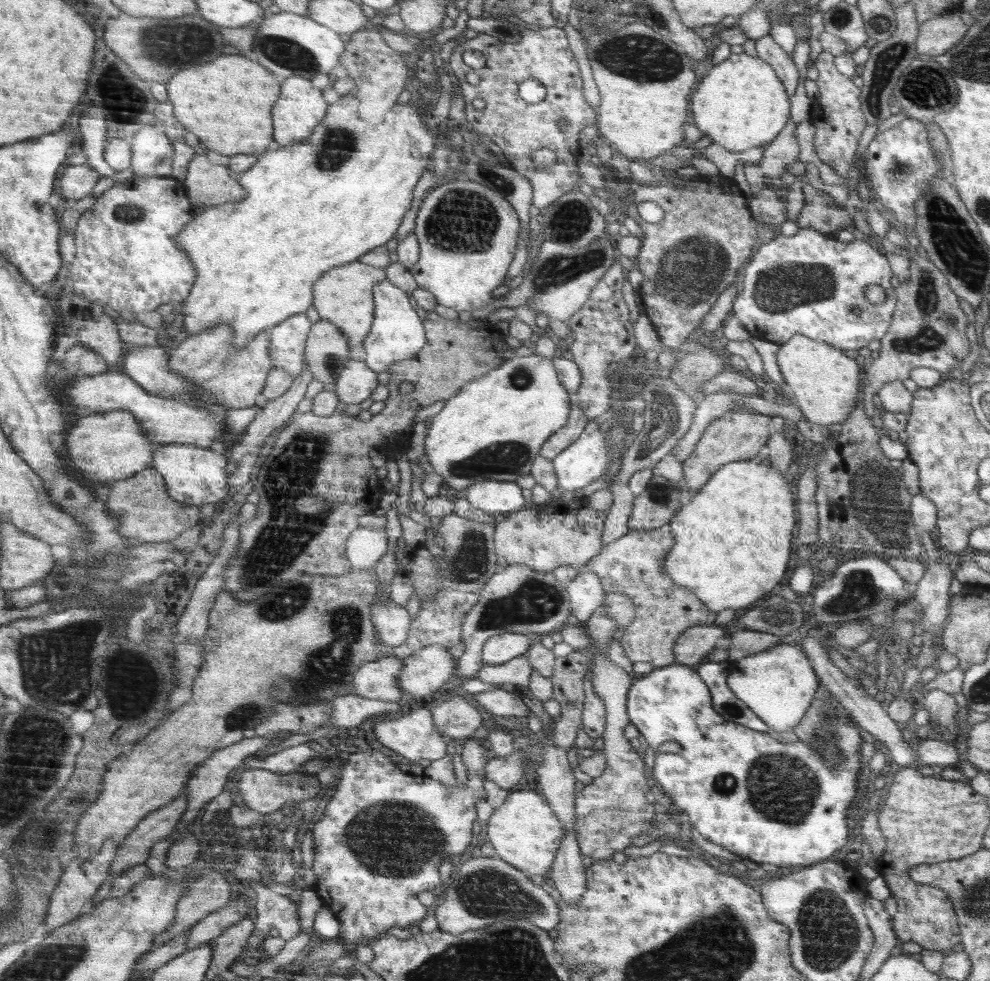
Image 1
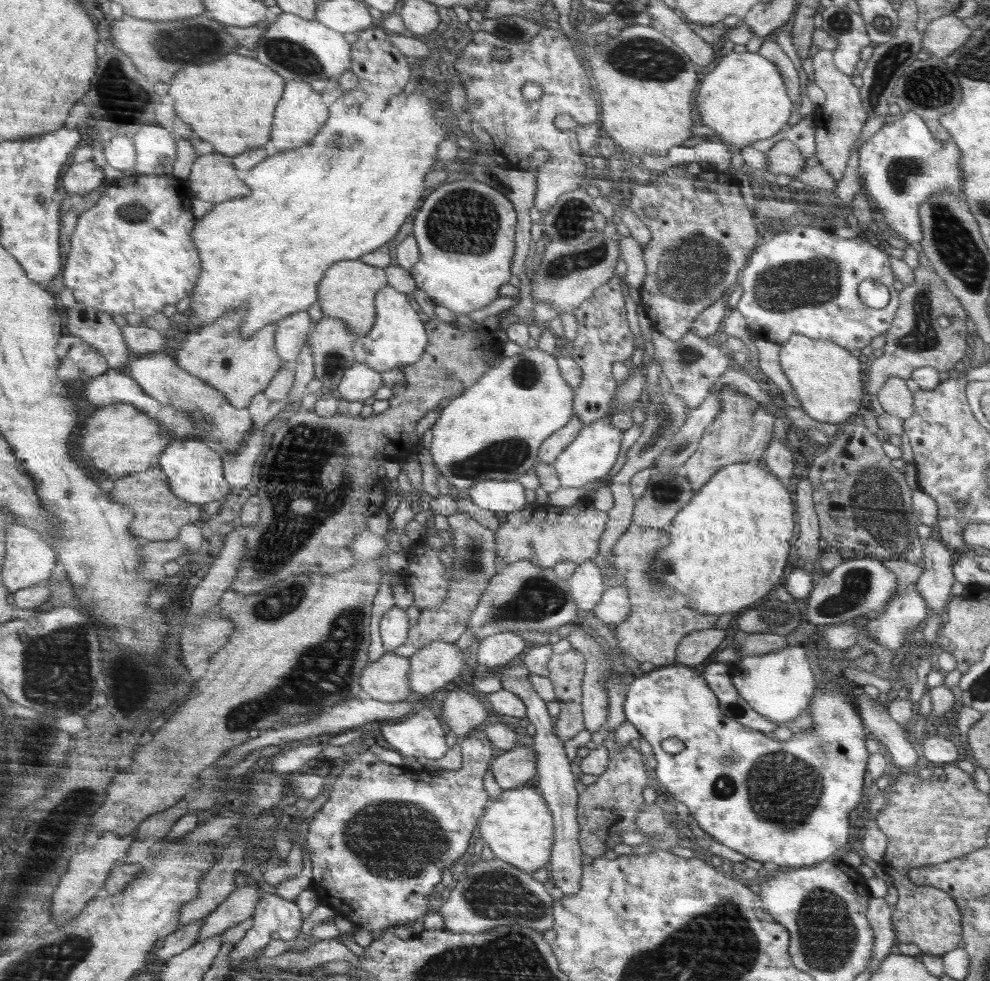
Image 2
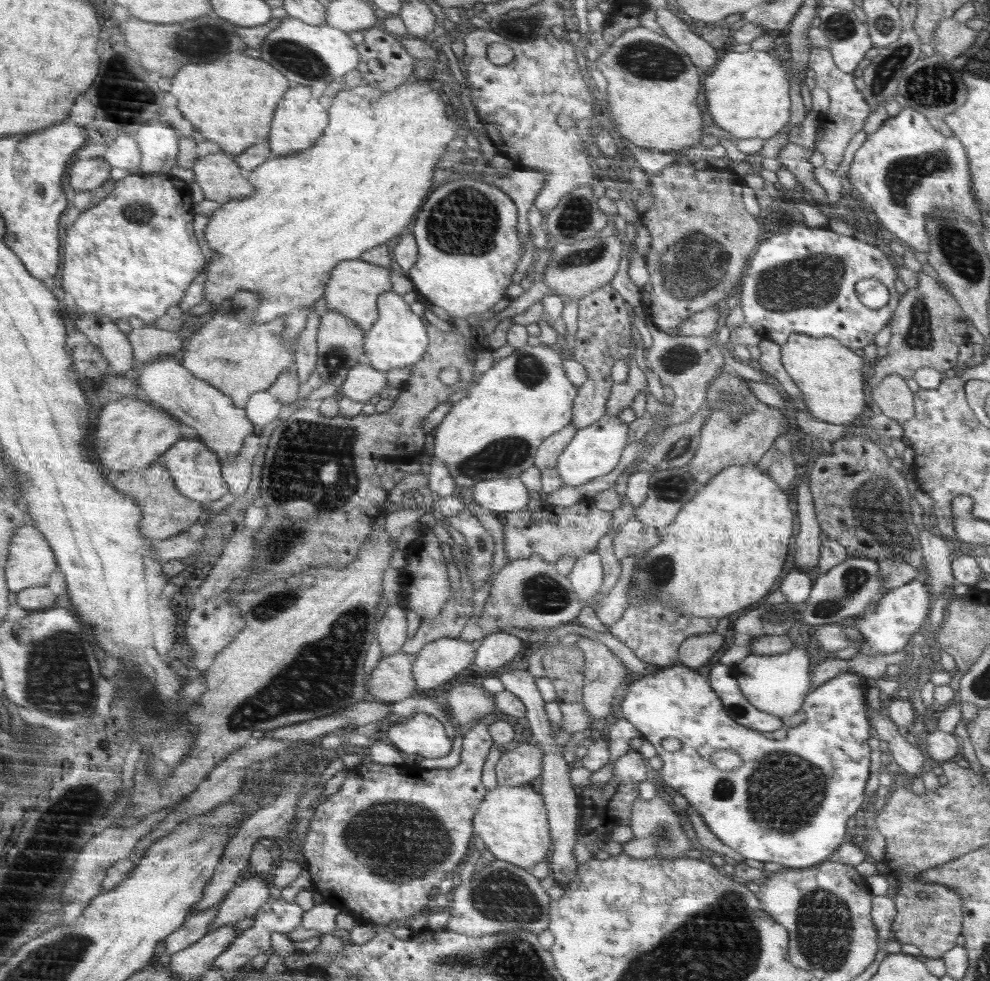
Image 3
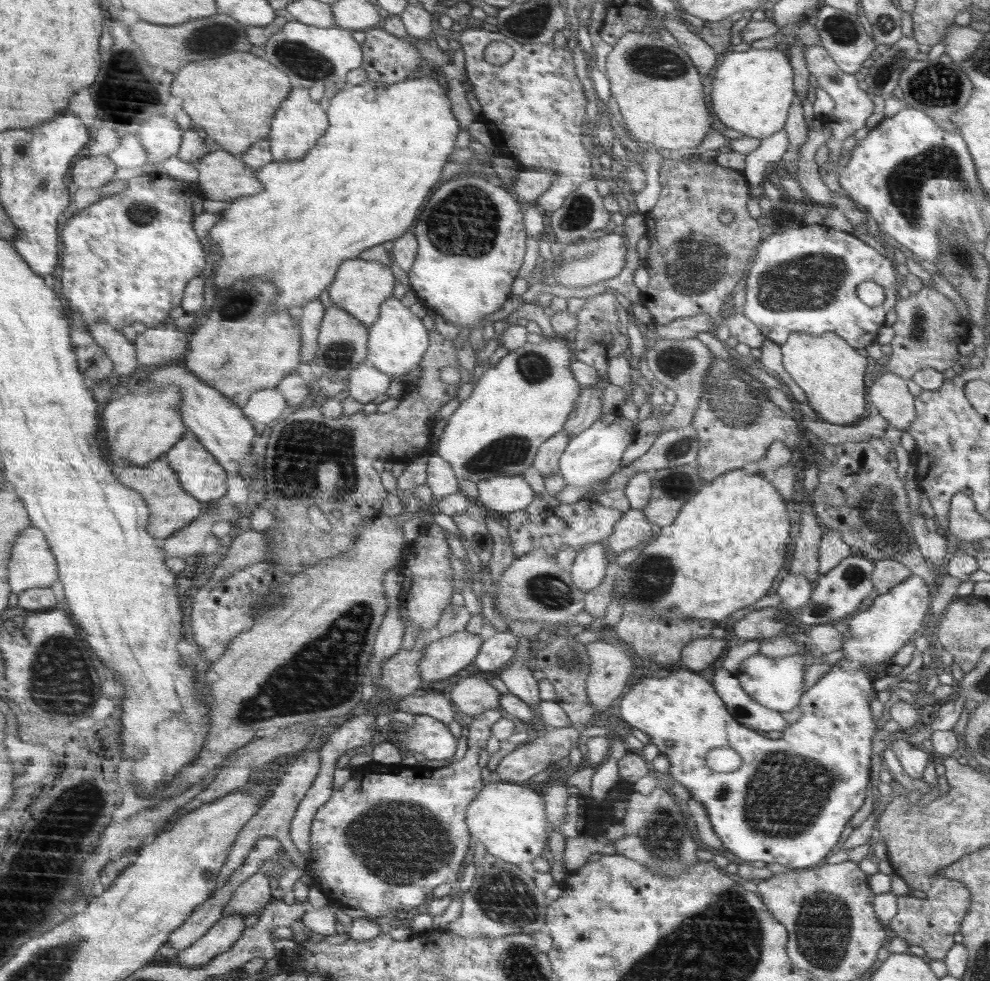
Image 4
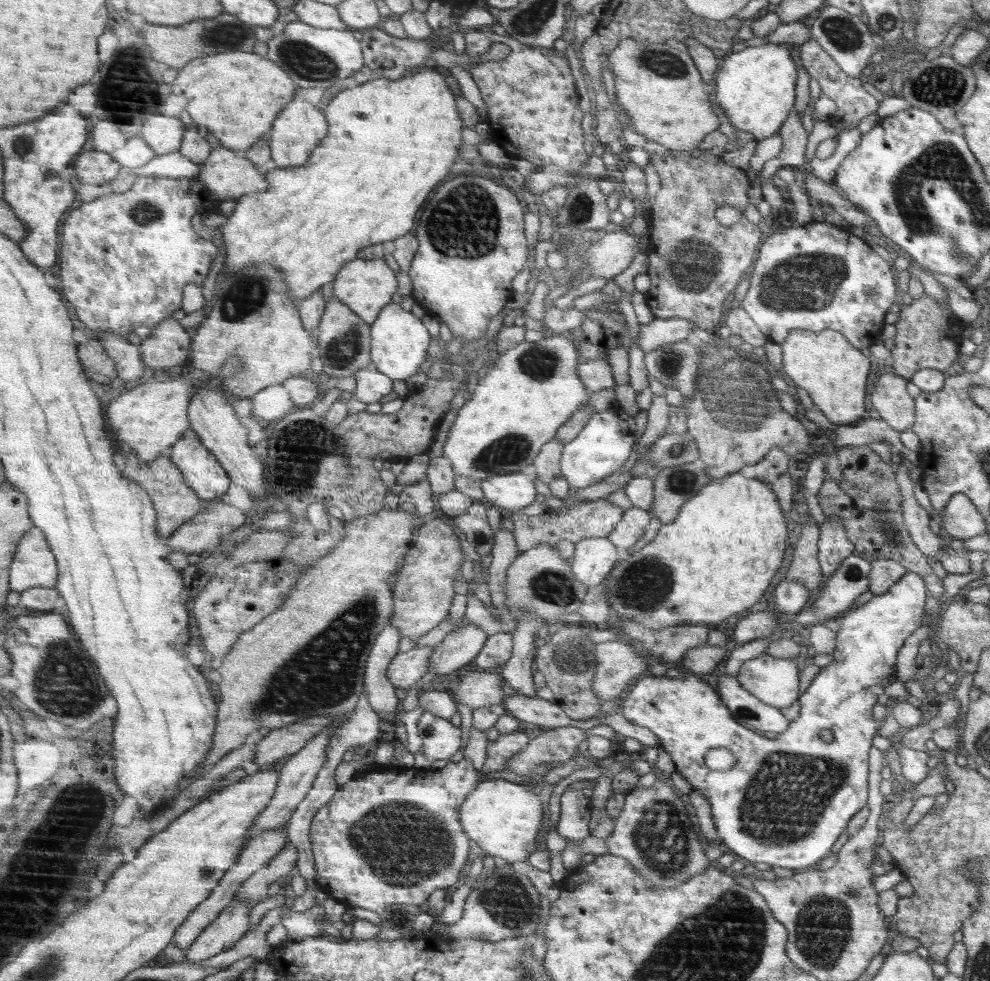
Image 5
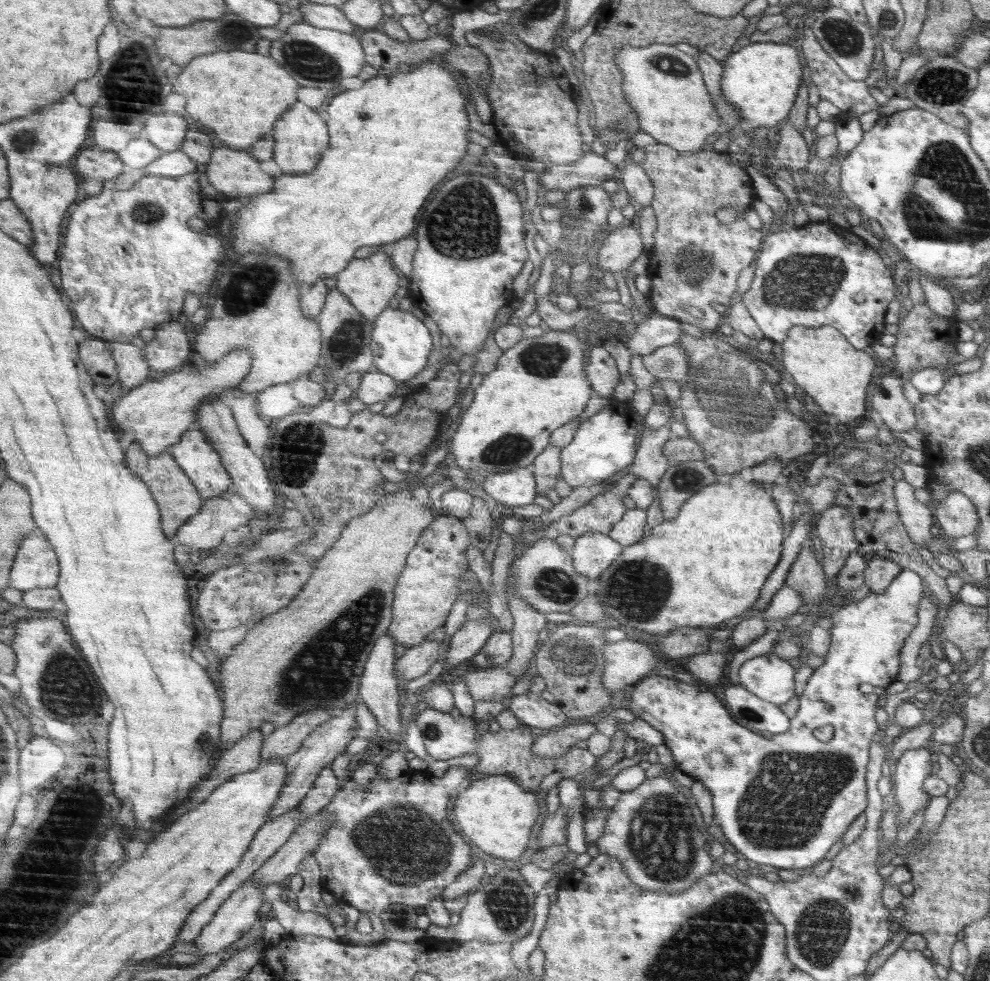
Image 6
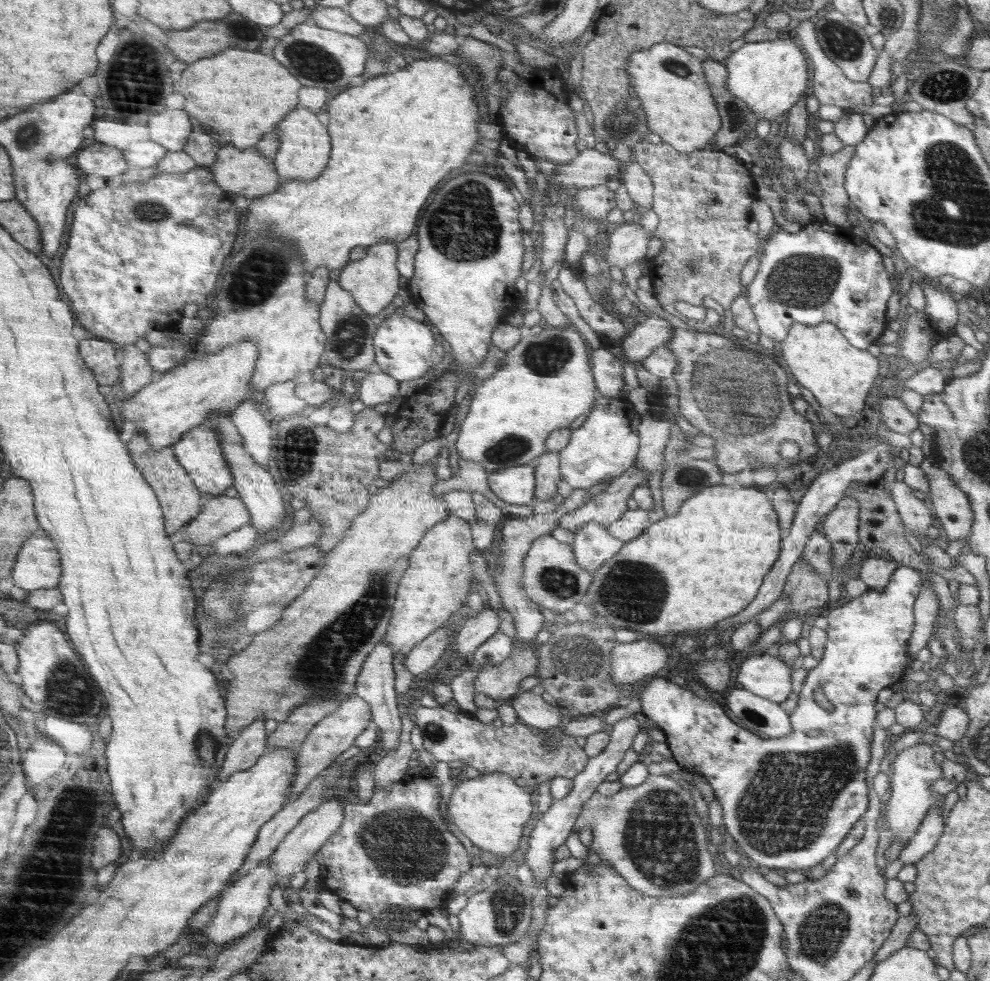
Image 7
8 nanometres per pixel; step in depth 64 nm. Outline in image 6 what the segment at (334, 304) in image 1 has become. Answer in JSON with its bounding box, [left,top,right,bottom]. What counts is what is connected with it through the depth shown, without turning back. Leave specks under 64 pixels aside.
[336,245,400,323]

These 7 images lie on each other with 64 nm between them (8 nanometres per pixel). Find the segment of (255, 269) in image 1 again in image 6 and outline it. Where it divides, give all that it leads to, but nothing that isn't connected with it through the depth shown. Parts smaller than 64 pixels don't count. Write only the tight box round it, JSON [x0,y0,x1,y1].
[229,62,470,294]

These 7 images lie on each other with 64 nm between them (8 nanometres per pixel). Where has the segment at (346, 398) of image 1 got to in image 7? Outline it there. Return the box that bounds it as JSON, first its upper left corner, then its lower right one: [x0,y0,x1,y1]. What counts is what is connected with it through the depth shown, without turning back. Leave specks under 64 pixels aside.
[358,370,399,407]

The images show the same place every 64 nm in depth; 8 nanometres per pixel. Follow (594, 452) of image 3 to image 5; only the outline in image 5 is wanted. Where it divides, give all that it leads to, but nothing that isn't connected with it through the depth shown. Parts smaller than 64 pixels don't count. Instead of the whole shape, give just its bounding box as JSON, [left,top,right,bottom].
[559,402,636,489]

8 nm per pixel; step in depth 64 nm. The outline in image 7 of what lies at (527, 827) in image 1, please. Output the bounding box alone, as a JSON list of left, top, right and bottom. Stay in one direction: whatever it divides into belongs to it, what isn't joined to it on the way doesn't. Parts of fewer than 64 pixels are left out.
[448,772,534,864]

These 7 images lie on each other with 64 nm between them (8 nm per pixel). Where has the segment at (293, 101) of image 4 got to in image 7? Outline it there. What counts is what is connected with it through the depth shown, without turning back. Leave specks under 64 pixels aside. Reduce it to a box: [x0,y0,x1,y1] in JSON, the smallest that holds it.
[273,106,330,181]

